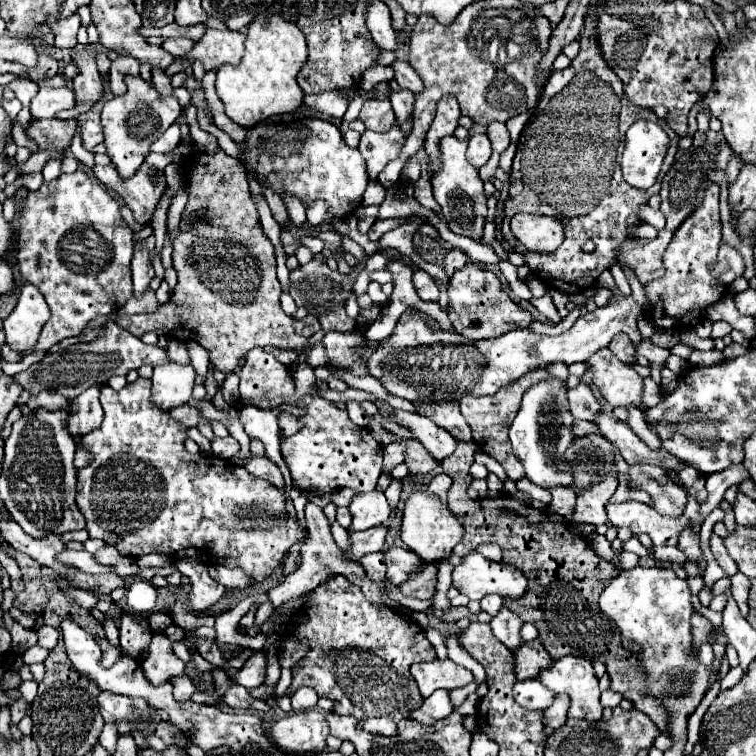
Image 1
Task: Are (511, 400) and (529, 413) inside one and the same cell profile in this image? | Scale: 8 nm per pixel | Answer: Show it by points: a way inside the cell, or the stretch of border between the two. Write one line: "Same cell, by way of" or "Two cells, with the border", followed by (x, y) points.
Two cells, with the border (525, 478), (525, 468), (522, 466), (519, 458), (513, 453), (508, 432), (521, 408), (523, 395), (533, 385), (546, 382), (551, 376)

